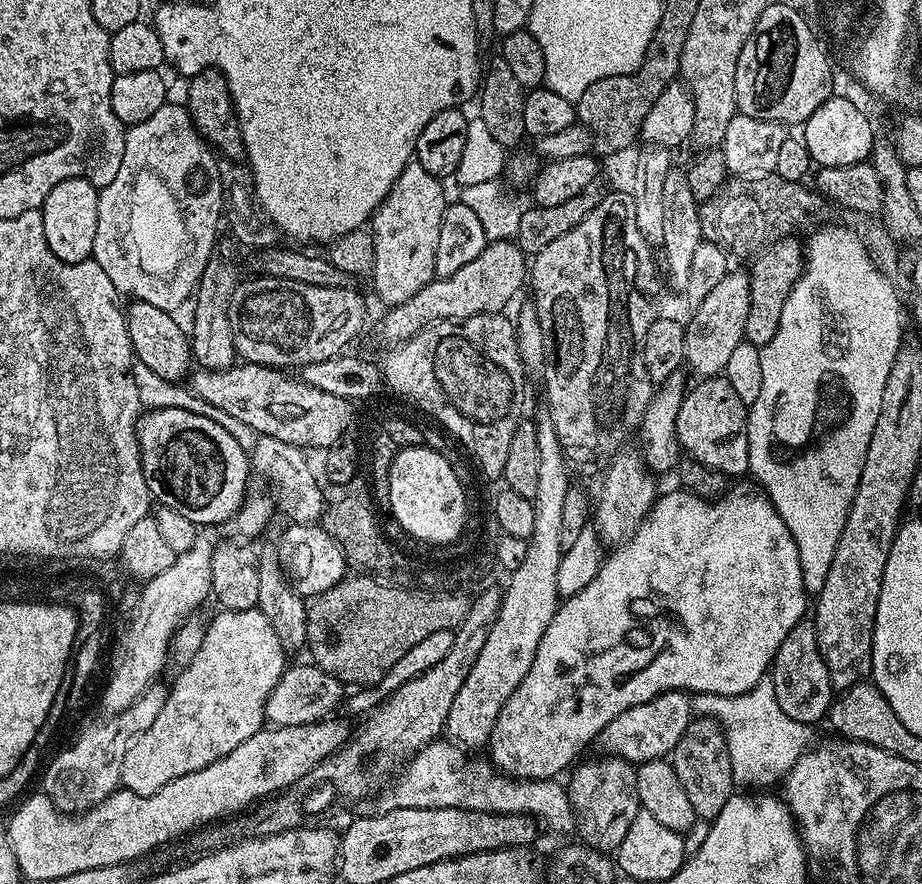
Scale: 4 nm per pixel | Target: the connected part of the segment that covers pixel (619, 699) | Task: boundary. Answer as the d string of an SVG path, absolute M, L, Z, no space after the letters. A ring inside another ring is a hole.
M736 482L736 484L727 489L724 495L714 500L703 500L700 496L694 495L693 492L687 490L679 490L680 492L668 492L659 497L656 503L652 505L643 522L636 528L636 532L630 539L625 540L623 544L613 547L607 555L604 563L600 565L598 574L594 578L594 582L590 582L590 586L586 586L586 590L582 590L578 594L567 597L557 607L554 618L550 622L550 626L546 626L546 634L542 634L542 642L538 642L538 654L534 658L534 662L530 666L530 670L526 674L526 678L522 678L522 682L518 686L518 690L514 690L514 694L510 694L510 698L506 702L506 706L502 706L502 710L496 719L496 725L492 731L490 741L490 759L505 776L515 776L518 780L551 780L559 777L563 768L571 769L573 765L581 759L580 751L587 746L588 743L595 741L601 730L610 722L614 722L614 718L618 718L618 714L622 714L622 710L630 710L630 706L638 706L650 702L650 698L661 696L667 692L687 692L689 694L703 694L706 696L737 696L738 694L746 694L754 686L758 686L758 682L765 679L769 675L772 659L778 654L778 646L782 646L786 634L790 634L790 630L794 630L794 626L800 620L805 619L807 610L810 608L809 593L804 591L804 579L802 578L802 564L798 558L798 546L794 546L794 538L790 538L790 530L786 530L786 522L782 522L782 518L778 514L778 510L774 510L774 506L770 502L768 495L764 493L755 483L740 484L744 482Z

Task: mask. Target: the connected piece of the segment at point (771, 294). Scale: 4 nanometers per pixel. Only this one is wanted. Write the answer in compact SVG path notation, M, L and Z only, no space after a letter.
M795 235L782 238L773 245L766 246L755 254L752 268L748 272L750 278L750 312L746 314L746 330L744 339L747 343L763 346L778 334L778 322L782 318L782 306L786 306L786 298L790 298L790 290L798 282L804 272L806 248L800 244Z

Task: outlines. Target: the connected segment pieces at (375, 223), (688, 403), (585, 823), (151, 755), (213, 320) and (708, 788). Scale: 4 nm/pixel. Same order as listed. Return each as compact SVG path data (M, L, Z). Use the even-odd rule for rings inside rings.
M410 162L398 174L392 192L381 204L370 221L370 231L374 242L374 266L370 282L376 287L376 296L384 306L401 304L422 286L437 279L435 255L438 247L438 232L442 226L446 207L441 177L422 170L422 166Z
M724 375L706 376L687 389L678 410L676 437L681 449L691 459L698 460L712 472L721 472L726 478L740 478L748 472L748 409L738 398L734 386ZM736 476L736 477L732 477Z
M607 754L597 757L594 760L585 759L573 767L568 781L569 800L575 814L577 839L588 848L610 854L620 848L631 823L642 809L635 765Z
M259 608L220 610L217 613L212 621L207 621L198 654L183 665L184 673L170 684L166 702L162 710L158 710L158 718L154 718L150 730L136 737L126 750L120 783L134 794L149 796L162 790L166 782L182 778L182 774L194 774L194 770L202 770L202 766L210 766L210 762L226 758L226 754L246 742L250 734L265 727L264 707L270 690L278 686L286 667L284 647L278 634L274 634L274 626L270 626L266 614L262 614Z
M220 242L213 248L212 257L206 262L194 293L196 305L192 308L192 328L190 326L191 359L204 370L231 368L238 360L228 317L228 299L240 283L242 273L236 265L237 245L229 243Z
M696 716L686 726L686 734L678 738L678 746L674 746L670 763L678 774L678 782L682 782L682 790L686 790L690 806L694 806L699 819L711 822L718 814L722 814L722 806L726 806L726 802L734 794L734 785L730 770L730 754L719 722L708 716Z

